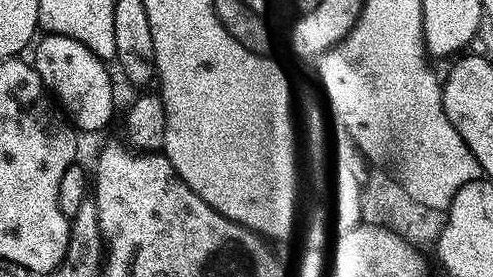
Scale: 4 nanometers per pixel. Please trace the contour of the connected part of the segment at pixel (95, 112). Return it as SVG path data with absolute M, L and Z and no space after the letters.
M45 34L32 47L31 65L34 72L41 77L46 91L53 93L54 90L58 100L73 113L78 128L93 134L96 130L103 129L113 118L113 78L109 75L108 68L89 48L76 38L68 38L62 34Z

